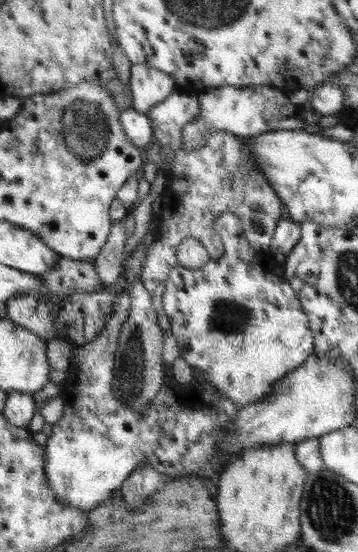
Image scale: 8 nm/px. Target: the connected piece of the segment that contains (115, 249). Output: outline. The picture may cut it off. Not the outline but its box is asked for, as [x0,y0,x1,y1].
[92,221,128,284]

